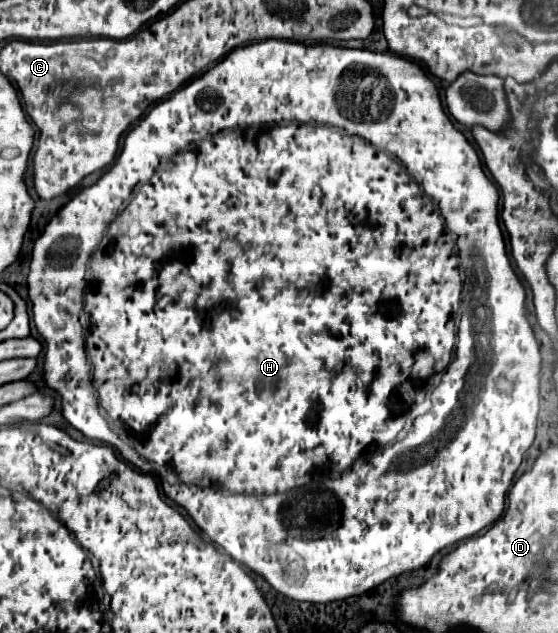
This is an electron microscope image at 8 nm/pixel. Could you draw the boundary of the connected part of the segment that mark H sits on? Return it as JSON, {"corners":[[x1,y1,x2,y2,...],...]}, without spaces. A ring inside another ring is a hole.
{"corners":[[283,40,255,42,255,44,243,46,239,50,233,50,219,64,215,64,213,68,195,76,187,86,183,86,181,90,177,90,169,98,157,102,149,110,149,114,127,134,127,138,123,142,123,150,121,150,119,158,115,160,115,164,93,186,83,188,71,202,67,202,53,216,53,220,47,224,45,232,37,238,37,242,33,246,35,256,31,260,31,272,27,278,27,286,29,286,29,298,33,302,33,320,35,320,37,332,41,334,41,338,45,342,43,370,45,370,47,386,59,392,59,396,63,400,63,416,73,428,83,432,89,440,99,440,99,442,113,446,115,450,121,452,123,460,127,460,129,464,133,464,141,472,157,474,161,480,163,492,169,500,183,506,197,527,205,532,217,546,221,546,239,564,261,574,277,592,285,594,291,600,323,602,323,604,343,600,349,596,359,596,359,594,383,584,389,578,395,578,403,572,423,568,439,550,443,550,443,548,447,548,447,546,451,546,463,538,471,538,477,532,481,532,483,528,491,526,501,516,501,512,505,508,505,496,507,496,507,490,513,482,513,476,515,476,515,472,523,460,523,454,531,448,531,444,535,440,537,412,539,412,541,354,539,354,539,342,537,342,537,338,535,338,535,334,527,322,527,316,525,316,525,290,523,290,517,274,513,272,511,262,509,262,507,252,505,252,505,242,503,242,503,234,501,234,499,218,497,218,497,204,499,204,499,192,491,184,491,180,485,176,475,148,467,142,463,132,455,130,453,122,449,120,449,116,445,114,445,110,441,106,437,86,427,78,427,74,423,72,423,68,417,62,407,60,407,58,397,56,397,54,377,54,377,52,369,52,369,50,351,50,351,48,337,48,337,46,305,46,299,42,283,42],[81,310,89,318,89,324,85,324,85,326,81,326,81,322,79,322],[407,322,419,322,419,336,417,338,411,338,411,340,407,338],[433,374,439,374,437,386,428,387,427,381,423,386,424,393,419,394,421,399,428,399,428,402,411,400,415,399,415,388,411,382,413,380,427,380]]}

